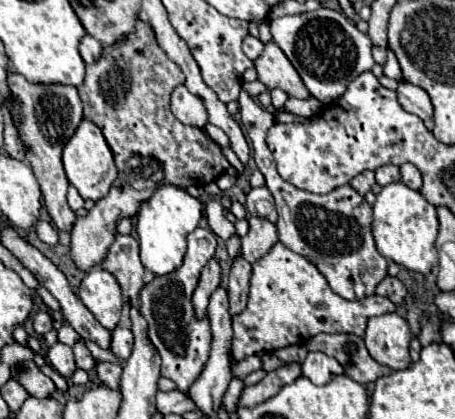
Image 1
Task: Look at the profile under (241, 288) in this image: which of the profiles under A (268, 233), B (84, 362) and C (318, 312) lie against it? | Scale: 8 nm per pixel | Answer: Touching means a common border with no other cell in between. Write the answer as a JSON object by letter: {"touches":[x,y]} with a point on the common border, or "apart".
{"A":{"touches":[245,259]},"B":"apart","C":{"touches":[248,292]}}

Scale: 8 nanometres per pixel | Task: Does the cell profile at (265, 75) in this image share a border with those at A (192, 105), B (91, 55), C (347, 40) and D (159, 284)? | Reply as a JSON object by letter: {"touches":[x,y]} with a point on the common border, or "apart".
{"A":"apart","B":"apart","C":{"touches":[292,65]},"D":"apart"}

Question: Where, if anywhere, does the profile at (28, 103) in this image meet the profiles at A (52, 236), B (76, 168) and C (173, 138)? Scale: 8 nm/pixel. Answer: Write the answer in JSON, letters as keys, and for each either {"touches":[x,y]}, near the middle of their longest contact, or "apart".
{"A":{"touches":[53,224]},"B":{"touches":[63,149]},"C":{"touches":[81,100]}}

